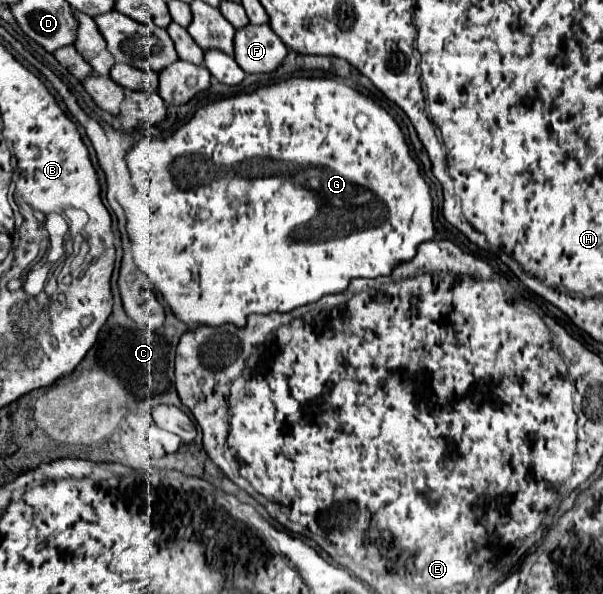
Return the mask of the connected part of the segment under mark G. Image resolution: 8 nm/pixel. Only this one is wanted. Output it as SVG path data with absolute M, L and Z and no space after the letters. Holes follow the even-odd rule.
M287 78L275 84L259 86L253 92L241 92L231 98L221 98L199 108L189 122L175 130L175 134L161 140L144 136L129 152L118 151L109 150L115 172L115 182L111 186L115 202L121 204L123 228L127 230L129 240L129 246L123 246L121 236L123 258L118 287L151 288L155 298L157 294L161 294L175 318L181 320L189 330L197 330L199 326L225 324L243 328L249 314L291 312L295 308L317 302L325 294L345 292L353 278L389 276L395 266L413 260L413 254L417 254L419 244L435 240L433 198L429 192L429 184L424 180L420 166L413 158L399 124L377 102L349 88L345 82L337 78ZM361 212L365 212L365 218L369 220L367 226L361 226L359 222Z

